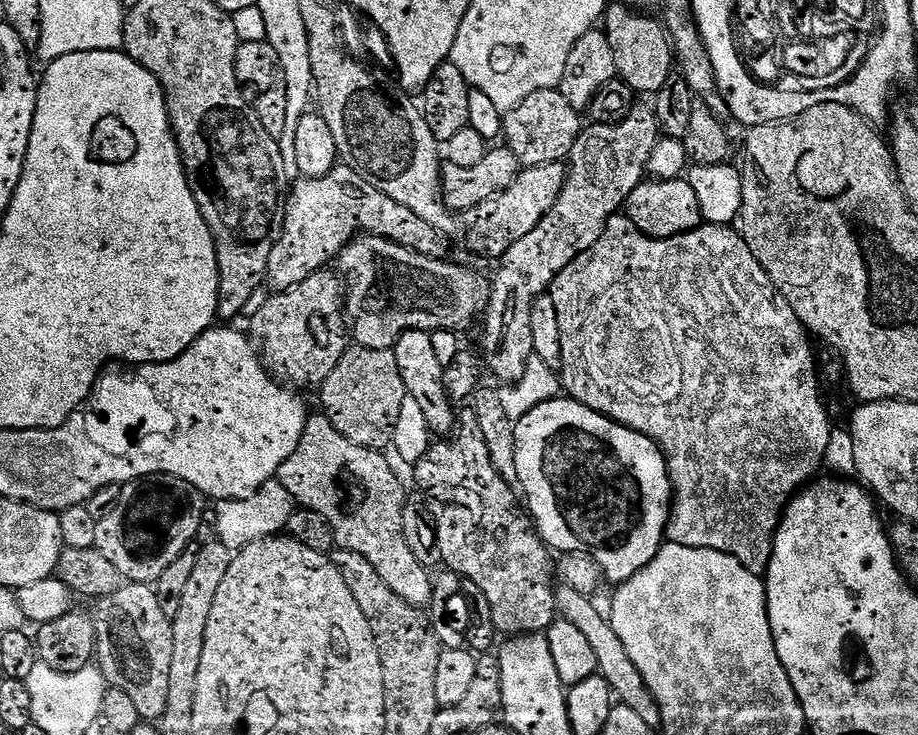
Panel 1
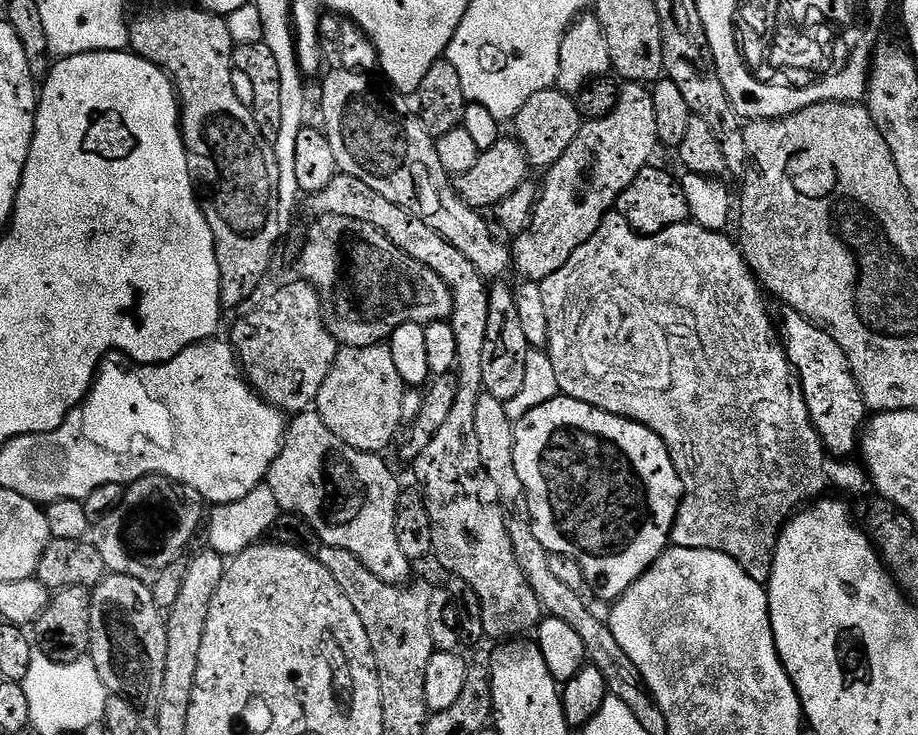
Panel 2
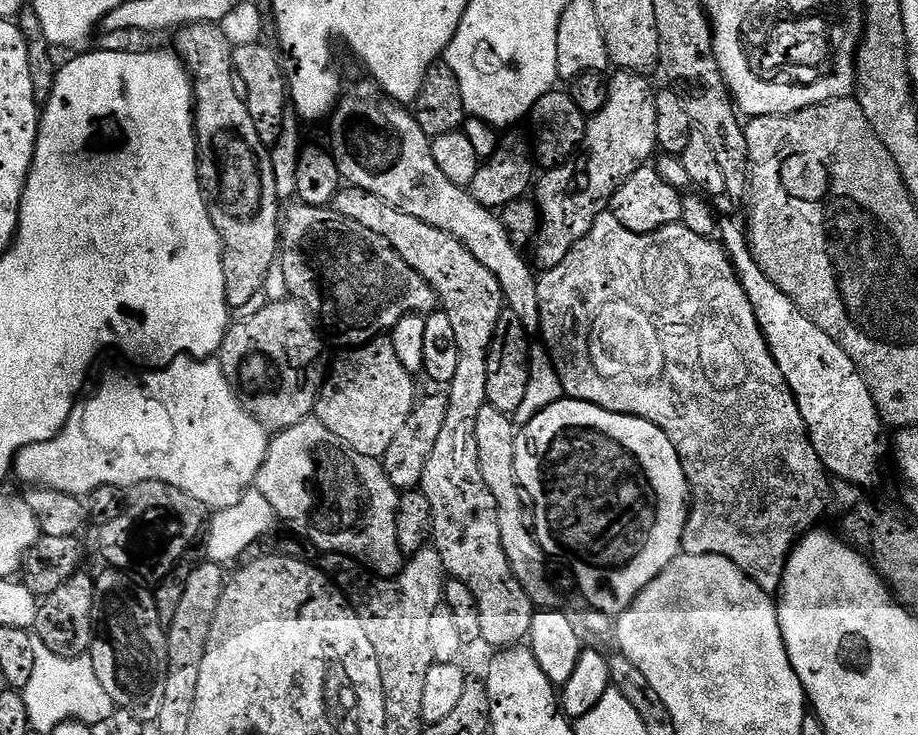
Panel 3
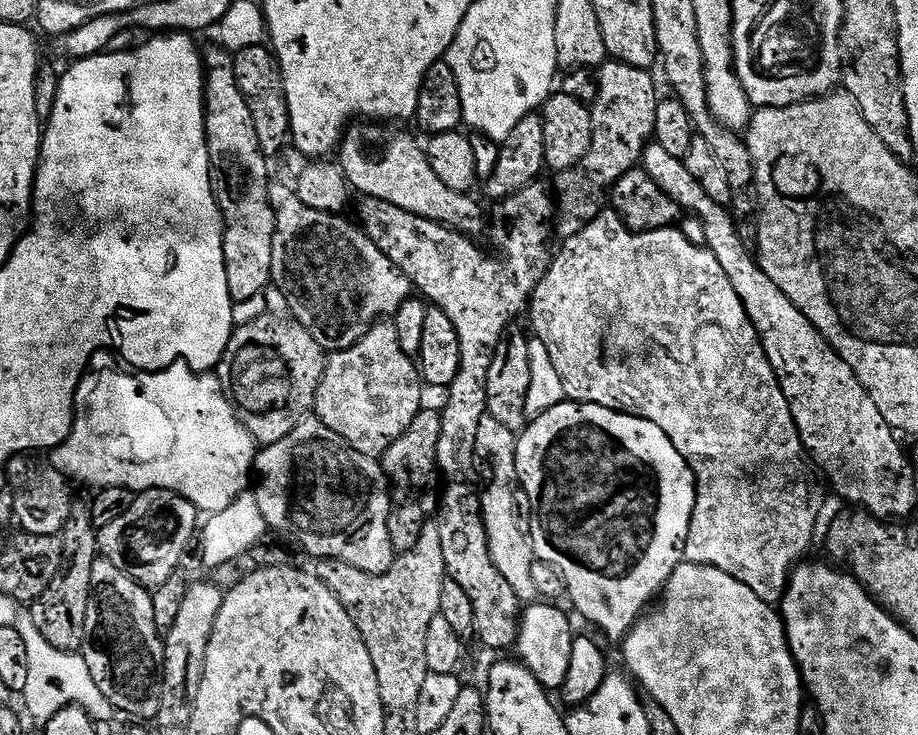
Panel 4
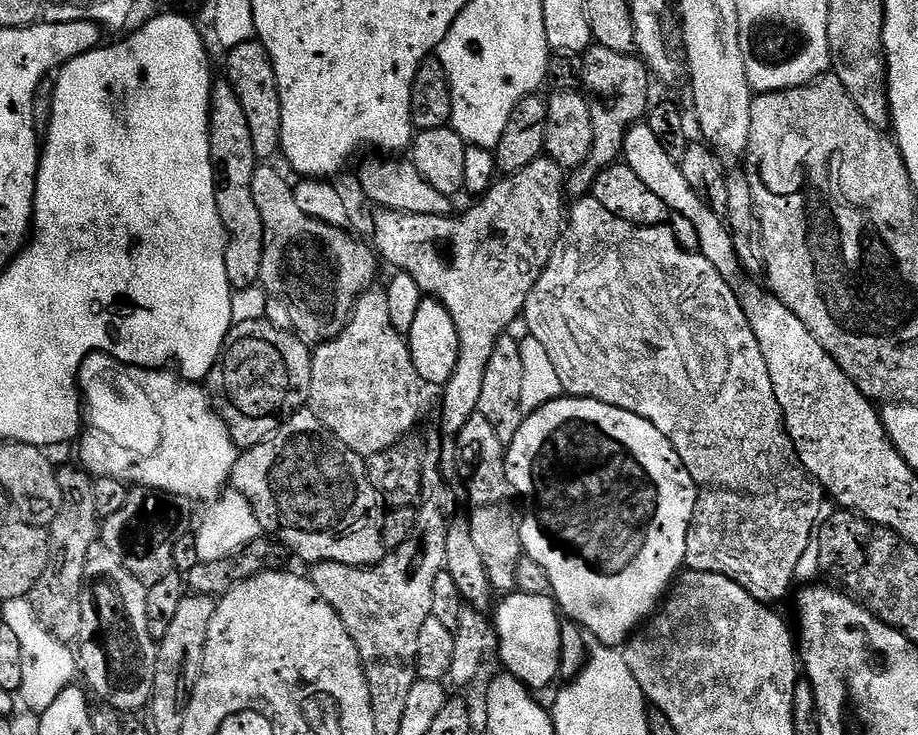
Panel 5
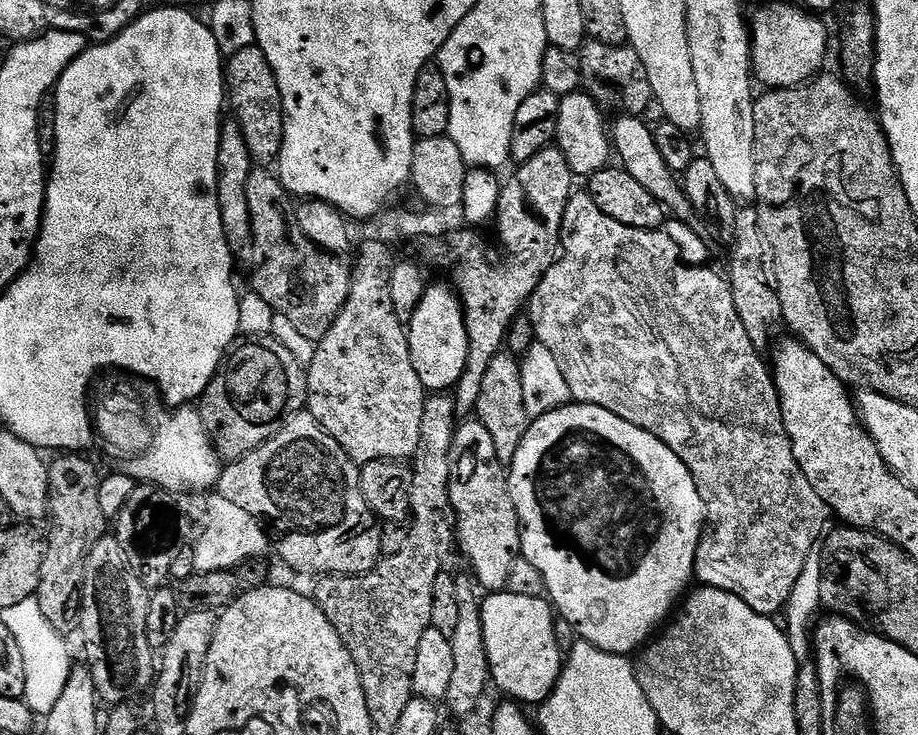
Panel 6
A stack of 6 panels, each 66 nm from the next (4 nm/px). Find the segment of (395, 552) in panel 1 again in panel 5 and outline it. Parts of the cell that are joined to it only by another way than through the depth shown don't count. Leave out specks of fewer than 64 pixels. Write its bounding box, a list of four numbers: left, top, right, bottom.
[230,430,386,568]

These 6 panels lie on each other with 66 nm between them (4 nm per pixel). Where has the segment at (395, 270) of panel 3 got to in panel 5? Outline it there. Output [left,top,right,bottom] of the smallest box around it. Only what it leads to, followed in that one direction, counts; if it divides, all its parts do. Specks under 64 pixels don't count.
[254,166,378,346]

